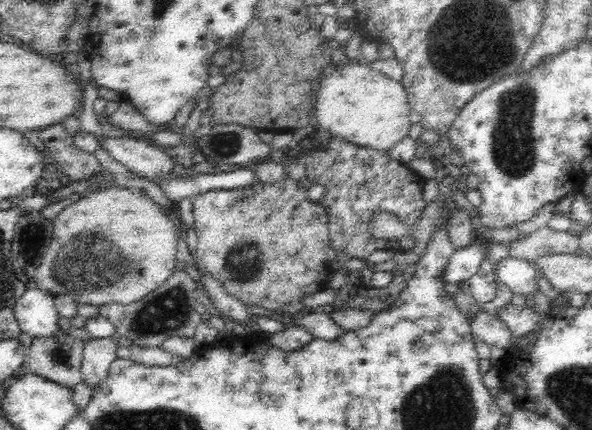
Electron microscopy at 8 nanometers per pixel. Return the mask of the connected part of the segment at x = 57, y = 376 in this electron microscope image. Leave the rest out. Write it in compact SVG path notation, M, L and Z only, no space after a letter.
M57 328L47 338L31 337L27 365L29 372L74 389L84 380L81 372L83 351L91 338L80 339L68 331Z

